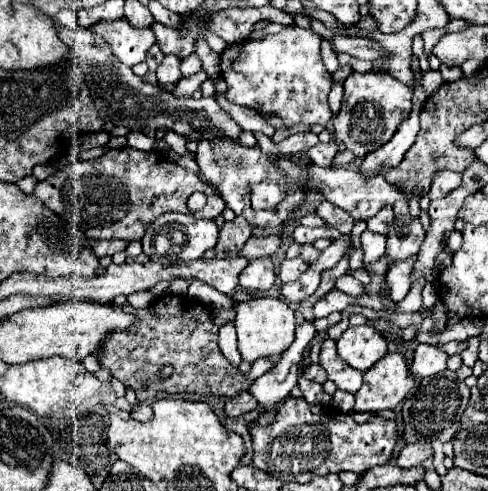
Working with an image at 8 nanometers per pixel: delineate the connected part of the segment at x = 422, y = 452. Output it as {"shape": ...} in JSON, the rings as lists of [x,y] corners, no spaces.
{"shape":[[[420,442],[420,444],[408,444],[402,448],[396,464],[400,468],[414,468],[420,466],[424,460],[434,456],[434,448],[430,442]]]}

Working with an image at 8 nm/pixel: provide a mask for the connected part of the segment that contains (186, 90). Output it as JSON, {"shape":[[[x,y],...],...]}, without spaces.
{"shape":[[[200,70],[200,72],[196,72],[194,76],[188,76],[188,78],[182,78],[178,84],[176,84],[176,96],[192,96],[200,86],[202,86],[202,82],[206,82],[208,80],[208,74],[206,74],[206,70]]]}

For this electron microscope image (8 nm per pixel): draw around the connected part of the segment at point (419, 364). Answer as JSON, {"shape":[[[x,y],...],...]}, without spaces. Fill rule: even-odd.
{"shape":[[[420,344],[414,352],[414,362],[412,362],[412,374],[426,378],[426,376],[436,376],[446,370],[446,358],[438,346],[434,344]]]}

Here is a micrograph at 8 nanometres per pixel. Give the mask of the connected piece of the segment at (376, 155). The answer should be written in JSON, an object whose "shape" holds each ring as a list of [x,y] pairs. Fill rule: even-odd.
{"shape":[[[413,58],[411,62],[411,68],[415,74],[416,87],[414,88],[414,96],[412,96],[412,112],[408,116],[408,120],[404,120],[404,124],[400,126],[400,132],[396,132],[396,136],[392,136],[392,140],[384,146],[380,146],[376,152],[370,152],[368,156],[364,156],[362,164],[360,164],[360,174],[370,180],[374,176],[380,176],[384,174],[386,170],[390,168],[396,168],[404,154],[408,152],[408,148],[414,144],[416,136],[418,136],[418,114],[424,106],[424,100],[426,100],[426,94],[422,92],[422,86],[420,84],[419,73],[422,71],[418,58]]]}

